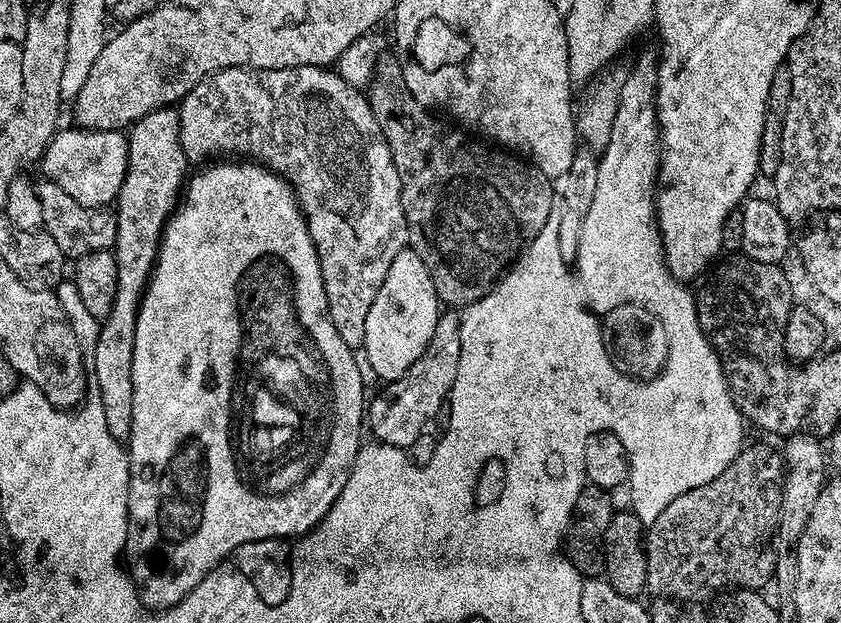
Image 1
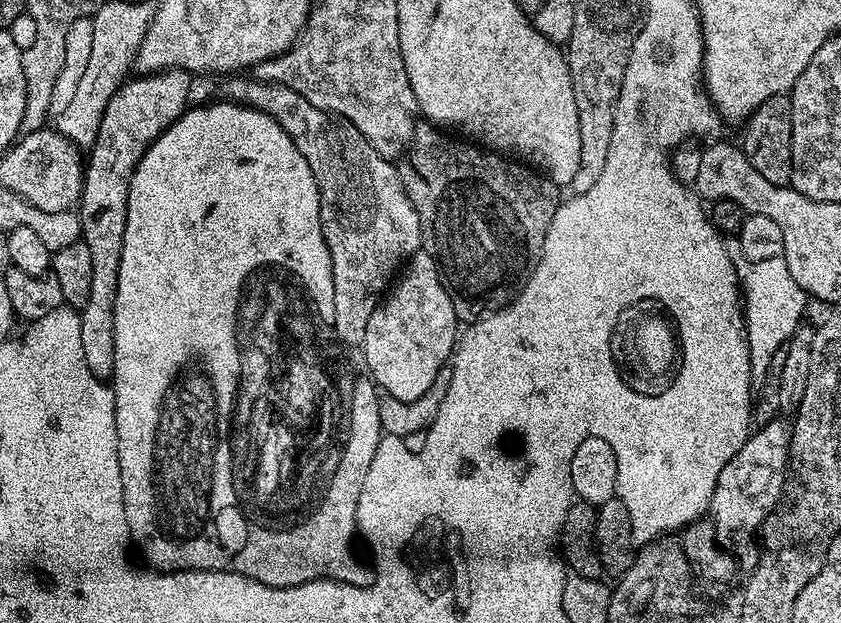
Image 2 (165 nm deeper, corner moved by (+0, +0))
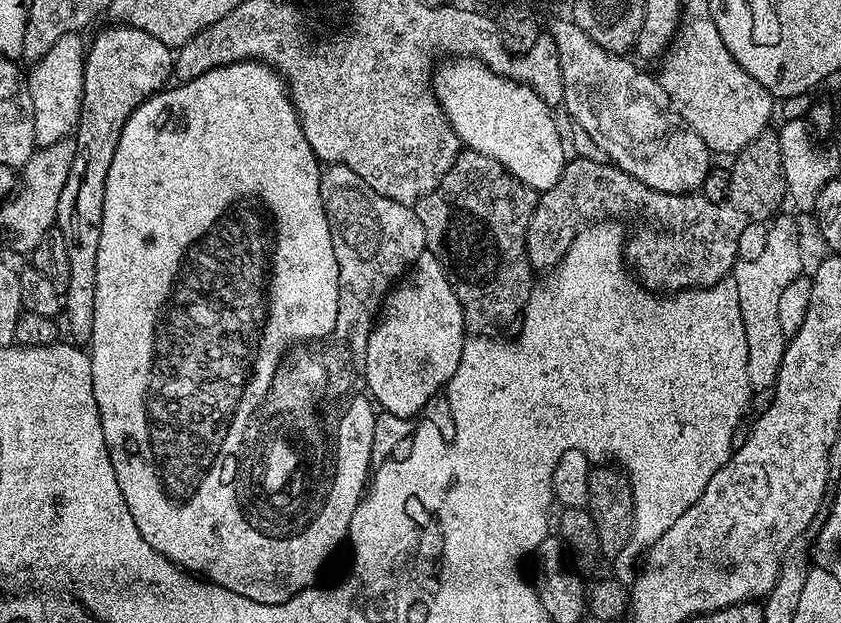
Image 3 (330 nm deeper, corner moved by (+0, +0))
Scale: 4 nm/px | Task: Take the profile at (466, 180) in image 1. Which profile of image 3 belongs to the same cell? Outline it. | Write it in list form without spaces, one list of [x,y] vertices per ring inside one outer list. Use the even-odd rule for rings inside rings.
[[[464,150],[457,156],[452,169],[440,179],[440,185],[415,205],[426,234],[427,251],[438,258],[444,273],[448,275],[450,286],[462,306],[465,329],[473,336],[499,337],[516,319],[517,323],[529,307],[534,270],[524,253],[524,239],[537,199],[537,192],[514,178],[514,174],[494,162],[494,158]]]

